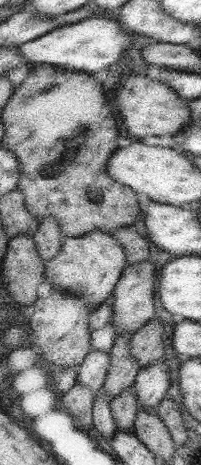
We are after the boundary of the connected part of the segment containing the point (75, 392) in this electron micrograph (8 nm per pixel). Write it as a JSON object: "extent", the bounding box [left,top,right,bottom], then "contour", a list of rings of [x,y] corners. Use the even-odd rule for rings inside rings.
{"extent":[57,384,95,431],"contour":[[[74,384],[58,399],[57,407],[73,417],[74,425],[82,431],[91,427],[91,407],[95,395],[82,384]]]}

